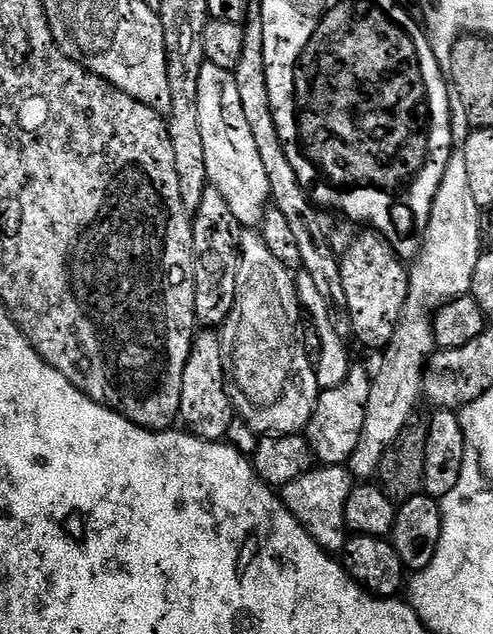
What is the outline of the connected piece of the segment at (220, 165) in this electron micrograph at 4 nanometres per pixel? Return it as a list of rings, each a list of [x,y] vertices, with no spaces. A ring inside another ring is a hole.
[[[234,113],[234,129],[230,129],[230,133],[234,133],[234,141],[226,141],[230,149],[222,149],[222,157],[204,157],[204,177],[206,181],[210,180],[214,184],[213,192],[222,197],[230,217],[237,220],[239,226],[258,227],[261,226],[272,201],[268,174],[264,171],[255,136],[252,135],[252,127],[248,125],[244,113]]]

